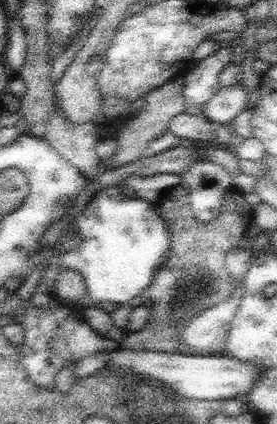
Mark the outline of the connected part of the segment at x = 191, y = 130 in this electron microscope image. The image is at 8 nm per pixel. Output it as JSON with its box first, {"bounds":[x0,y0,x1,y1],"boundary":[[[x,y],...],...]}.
{"bounds":[168,112,217,141],"boundary":[[[183,112],[178,114],[170,123],[168,132],[177,136],[177,138],[189,138],[189,140],[216,141],[217,122],[208,119],[206,113],[201,115],[189,114]]]}

